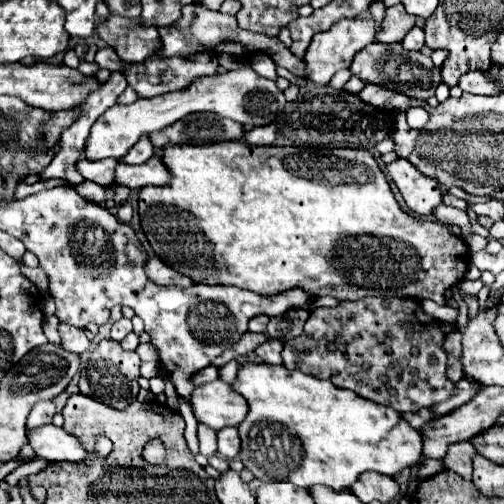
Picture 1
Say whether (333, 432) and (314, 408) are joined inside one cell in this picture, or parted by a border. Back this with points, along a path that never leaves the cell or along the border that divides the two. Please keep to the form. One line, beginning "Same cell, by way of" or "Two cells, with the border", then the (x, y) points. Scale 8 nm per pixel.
Same cell, by way of (324, 415)

